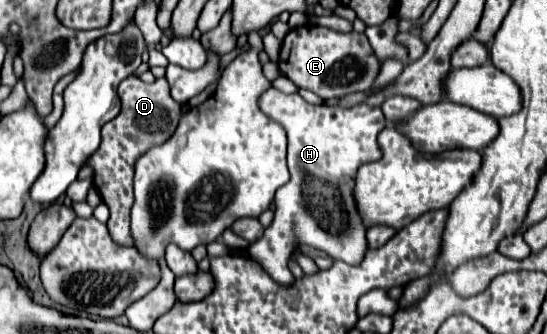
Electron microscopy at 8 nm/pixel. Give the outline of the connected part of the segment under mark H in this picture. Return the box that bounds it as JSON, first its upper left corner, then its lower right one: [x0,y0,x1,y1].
[250,88,386,284]

